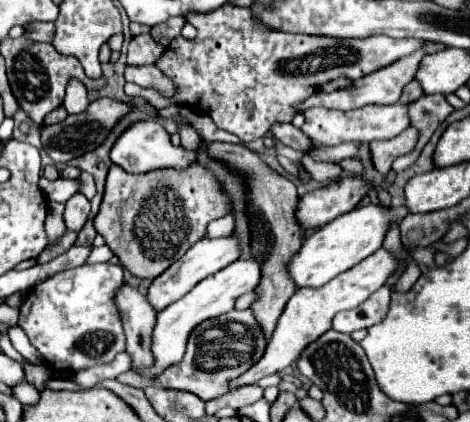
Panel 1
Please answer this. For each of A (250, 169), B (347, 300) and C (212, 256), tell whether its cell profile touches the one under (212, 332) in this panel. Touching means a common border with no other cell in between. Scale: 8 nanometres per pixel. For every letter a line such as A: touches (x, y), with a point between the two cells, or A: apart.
A: touches (259, 324)
B: touches (249, 368)
C: apart

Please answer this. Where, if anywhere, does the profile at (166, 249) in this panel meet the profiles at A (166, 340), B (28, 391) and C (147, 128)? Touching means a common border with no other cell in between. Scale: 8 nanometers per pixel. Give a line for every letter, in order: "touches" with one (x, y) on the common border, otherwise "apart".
A: apart
B: apart
C: touches (152, 169)

